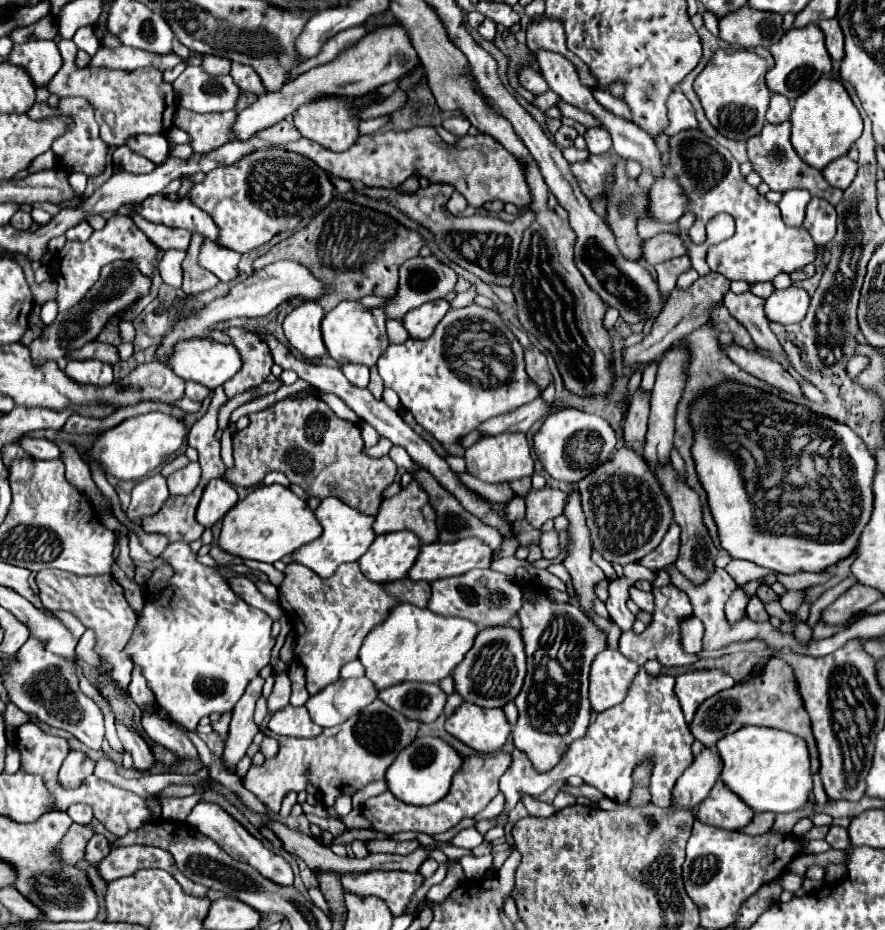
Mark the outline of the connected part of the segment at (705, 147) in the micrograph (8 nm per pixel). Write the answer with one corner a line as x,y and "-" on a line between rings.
700,128
682,130
668,140
668,170
678,180
682,194
688,198
686,212
696,216
690,238
696,244
706,242
706,224
718,212
728,212
736,220
736,234
708,248
708,266
728,280
768,282
780,272
792,272
816,258
816,244
804,228
788,228
778,212
778,206
768,202
754,186
746,182
740,164
716,140
702,134

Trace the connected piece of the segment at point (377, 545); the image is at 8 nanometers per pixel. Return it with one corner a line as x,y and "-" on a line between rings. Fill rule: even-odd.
392,532
376,536
358,564
368,580
394,582
408,576
418,552
420,540
412,532

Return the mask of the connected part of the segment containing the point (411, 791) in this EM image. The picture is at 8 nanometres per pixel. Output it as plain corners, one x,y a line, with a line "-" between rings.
422,736
416,738
414,744
406,746
394,760
394,764
386,772
388,790
402,802
412,806
428,806
442,800
448,794
454,772
460,768
462,758
440,738

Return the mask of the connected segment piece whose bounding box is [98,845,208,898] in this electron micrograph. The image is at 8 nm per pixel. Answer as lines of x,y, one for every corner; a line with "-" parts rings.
132,845
116,848
100,864
98,874
104,882
112,882
122,876
130,876
140,868
159,868
170,873
188,896
208,896
208,888
186,878
176,867
174,858
166,850
154,846

